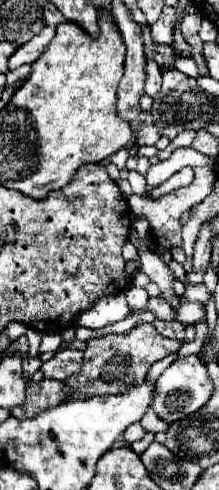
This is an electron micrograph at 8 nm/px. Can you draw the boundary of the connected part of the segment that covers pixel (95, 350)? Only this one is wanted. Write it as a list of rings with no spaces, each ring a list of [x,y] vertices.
[[[138,324],[128,334],[108,334],[102,338],[92,338],[86,342],[82,370],[78,372],[78,376],[64,380],[64,384],[70,388],[70,394],[64,400],[118,394],[120,390],[132,386],[132,382],[140,382],[140,378],[146,378],[146,372],[154,362],[162,360],[168,354],[174,354],[178,348],[180,348],[178,340],[160,336],[152,324]]]

